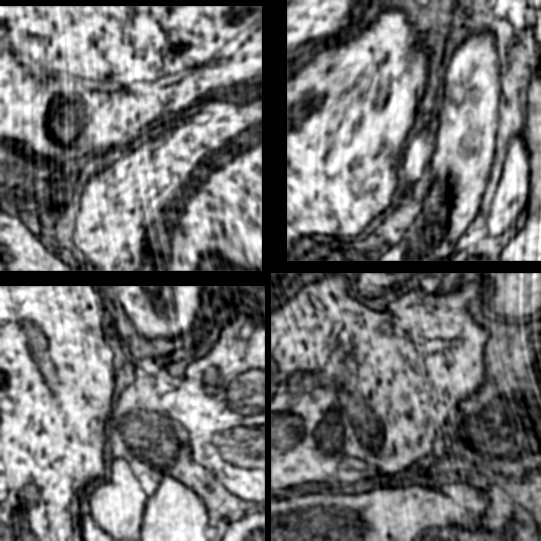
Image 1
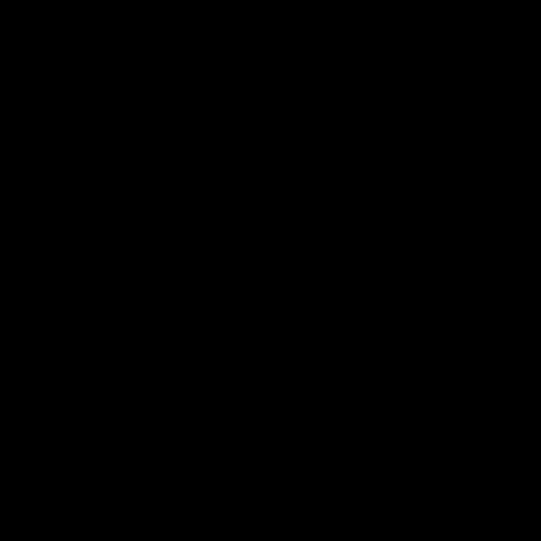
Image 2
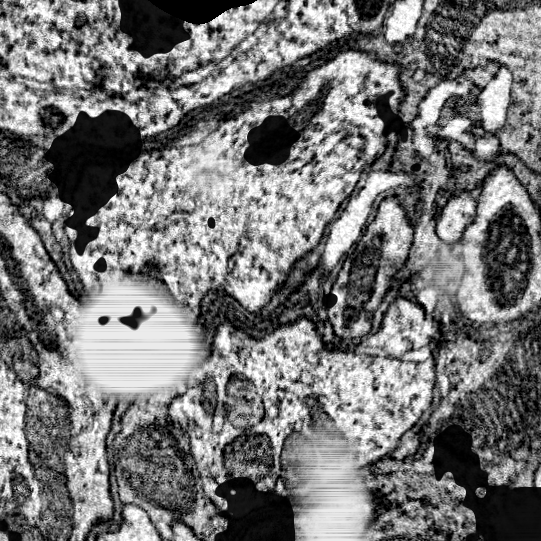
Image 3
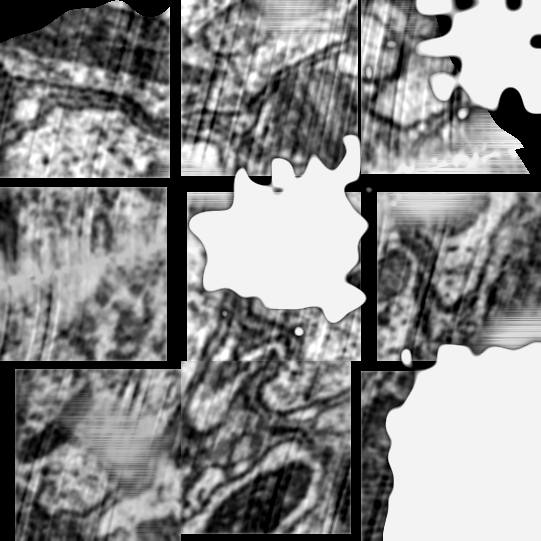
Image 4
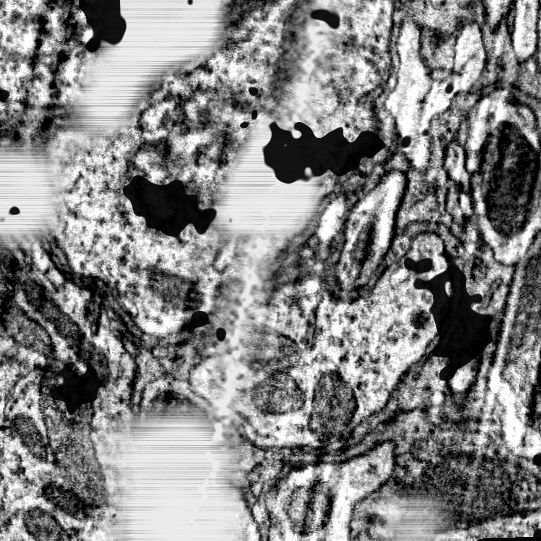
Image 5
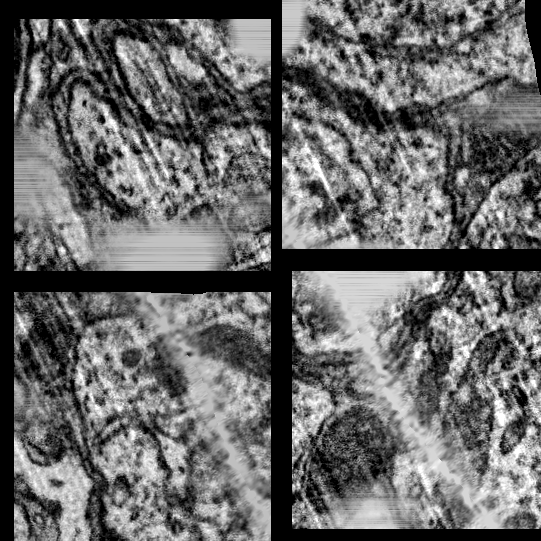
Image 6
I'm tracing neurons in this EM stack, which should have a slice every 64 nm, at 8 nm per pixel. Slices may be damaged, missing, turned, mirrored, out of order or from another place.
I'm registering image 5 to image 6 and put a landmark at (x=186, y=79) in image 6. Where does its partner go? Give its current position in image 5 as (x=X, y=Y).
(x=323, y=255)

